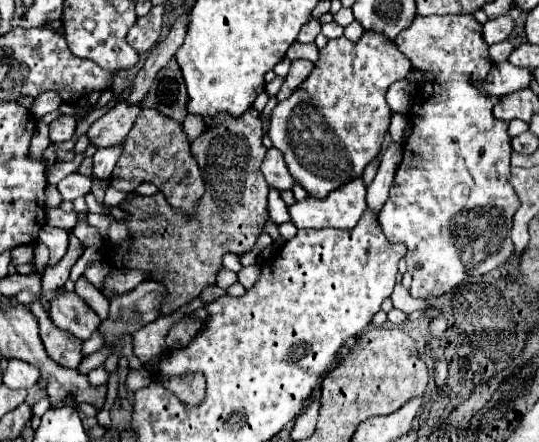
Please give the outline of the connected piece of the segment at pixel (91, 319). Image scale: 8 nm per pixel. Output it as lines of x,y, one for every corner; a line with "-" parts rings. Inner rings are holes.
59,287
53,291
55,297
49,299
47,313
51,321
81,341
89,339
93,331
99,329
101,319
97,313
75,293
75,291
65,291
65,287

